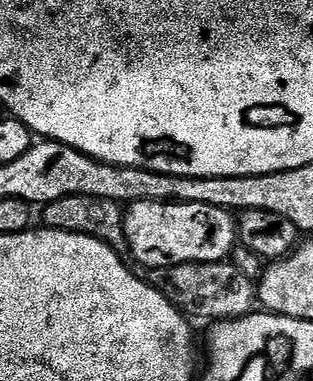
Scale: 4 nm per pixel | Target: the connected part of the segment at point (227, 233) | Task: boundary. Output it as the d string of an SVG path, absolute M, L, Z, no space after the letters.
M137 202L126 209L123 218L126 247L131 248L130 259L154 270L170 270L183 264L222 264L237 247L237 220L223 208L208 204L184 204L182 202Z

